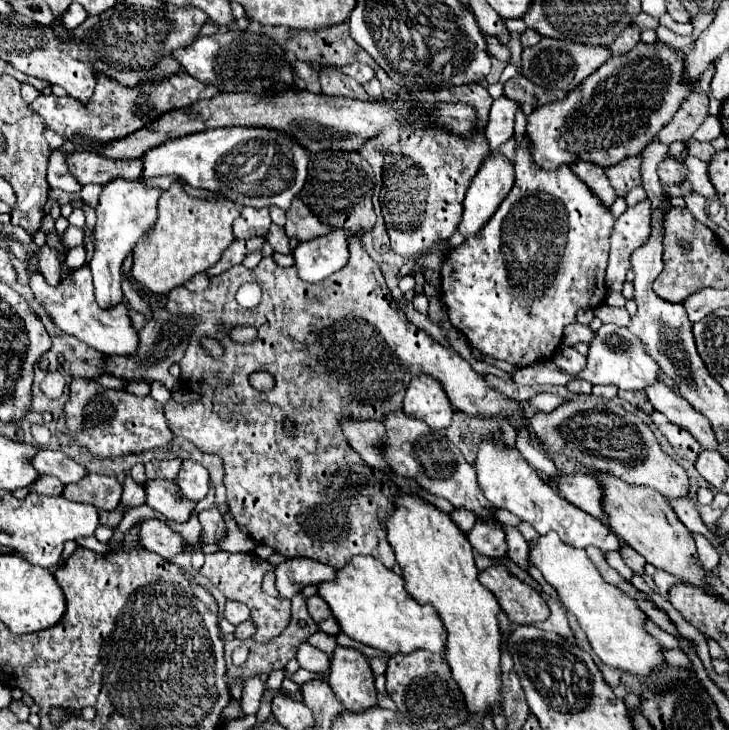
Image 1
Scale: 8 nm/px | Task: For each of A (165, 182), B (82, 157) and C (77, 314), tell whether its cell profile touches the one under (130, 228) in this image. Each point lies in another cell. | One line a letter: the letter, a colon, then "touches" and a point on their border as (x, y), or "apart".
A: touches (150, 186)
B: touches (121, 178)
C: touches (94, 293)

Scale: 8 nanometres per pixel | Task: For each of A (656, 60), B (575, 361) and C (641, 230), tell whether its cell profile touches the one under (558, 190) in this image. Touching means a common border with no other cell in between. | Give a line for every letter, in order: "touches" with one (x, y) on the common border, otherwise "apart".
A: touches (537, 162)
B: touches (556, 351)
C: touches (608, 255)

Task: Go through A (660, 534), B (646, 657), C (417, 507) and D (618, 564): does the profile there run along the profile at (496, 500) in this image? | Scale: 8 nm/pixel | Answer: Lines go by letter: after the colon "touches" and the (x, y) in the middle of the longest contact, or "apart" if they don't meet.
A: touches (614, 532)
B: touches (562, 540)
C: apart
D: touches (612, 552)

